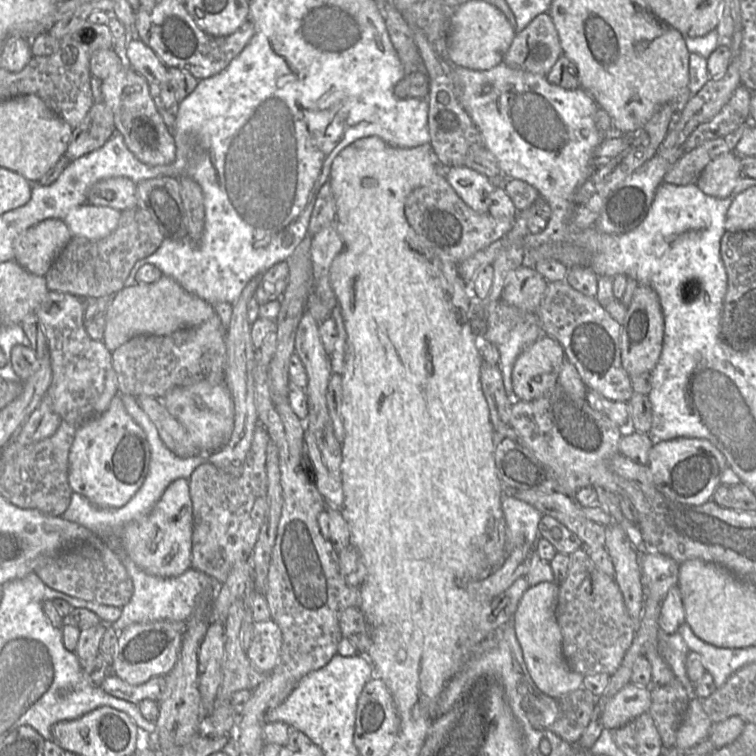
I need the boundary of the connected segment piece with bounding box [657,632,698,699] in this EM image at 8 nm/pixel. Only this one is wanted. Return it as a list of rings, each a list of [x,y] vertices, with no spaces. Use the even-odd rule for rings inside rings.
[[[678,632],[674,634],[660,633],[657,646],[661,656],[670,667],[674,678],[683,685],[689,698],[698,698],[695,693],[694,685],[686,673],[686,657],[689,648],[681,635]]]

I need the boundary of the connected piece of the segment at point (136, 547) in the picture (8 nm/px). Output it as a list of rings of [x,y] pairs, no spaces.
[[[178,478],[168,485],[149,513],[122,527],[114,547],[149,574],[163,578],[175,577],[183,574],[191,566],[192,531],[193,514],[189,481],[186,478]]]

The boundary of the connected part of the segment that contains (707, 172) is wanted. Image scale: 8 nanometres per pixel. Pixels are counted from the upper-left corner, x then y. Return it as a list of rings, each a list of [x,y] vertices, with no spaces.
[[[727,152],[709,162],[697,179],[698,188],[708,196],[726,198],[735,188],[742,174],[741,157]]]

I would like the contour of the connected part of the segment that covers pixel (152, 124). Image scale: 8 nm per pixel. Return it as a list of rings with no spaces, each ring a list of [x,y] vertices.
[[[131,67],[122,68],[117,73],[101,81],[102,101],[111,109],[114,117],[115,129],[120,132],[128,149],[141,162],[150,166],[171,164],[176,156],[176,146],[172,131],[163,121],[150,95],[149,84],[146,79]]]

